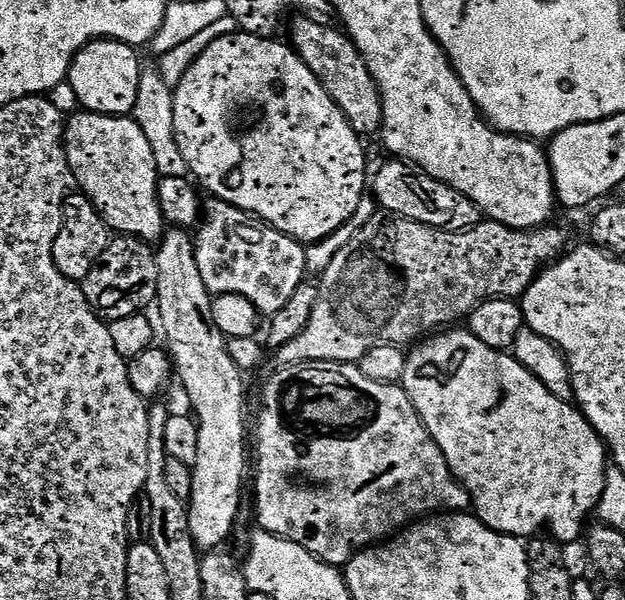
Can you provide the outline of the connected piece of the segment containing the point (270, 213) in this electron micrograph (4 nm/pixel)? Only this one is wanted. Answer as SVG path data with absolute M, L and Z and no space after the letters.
M241 31L216 39L216 43L209 45L194 60L194 66L182 76L181 84L177 86L175 96L177 134L180 136L185 155L190 163L190 172L197 178L201 188L207 194L209 194L208 192L215 193L218 196L215 198L219 202L243 209L246 214L266 222L281 233L287 233L289 237L295 237L297 241L317 243L323 241L325 237L331 237L337 229L341 229L342 226L351 224L355 220L354 212L361 207L362 196L368 193L366 153L362 150L363 138L350 125L349 119L342 113L342 108L330 98L330 93L322 84L322 79L302 62L302 58L289 44L286 45L281 45L278 39L257 37Z

